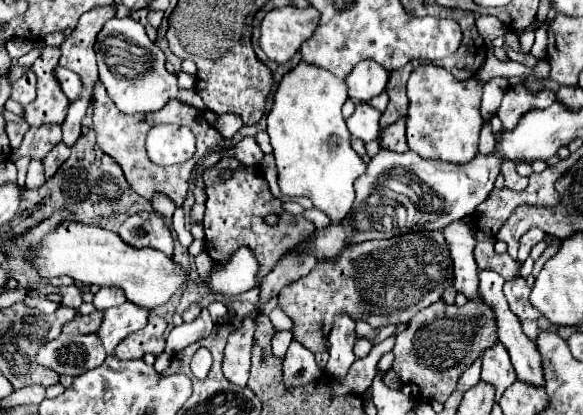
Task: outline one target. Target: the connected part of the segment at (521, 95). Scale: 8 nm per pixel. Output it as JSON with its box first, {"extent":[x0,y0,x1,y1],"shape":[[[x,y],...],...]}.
{"extent":[496,87,556,129],"shape":[[[512,87],[506,91],[496,115],[500,117],[504,129],[512,129],[518,123],[520,115],[524,115],[524,111],[530,111],[532,107],[548,107],[554,99],[556,95],[550,89],[542,91],[540,95],[532,95],[524,87]]]}

